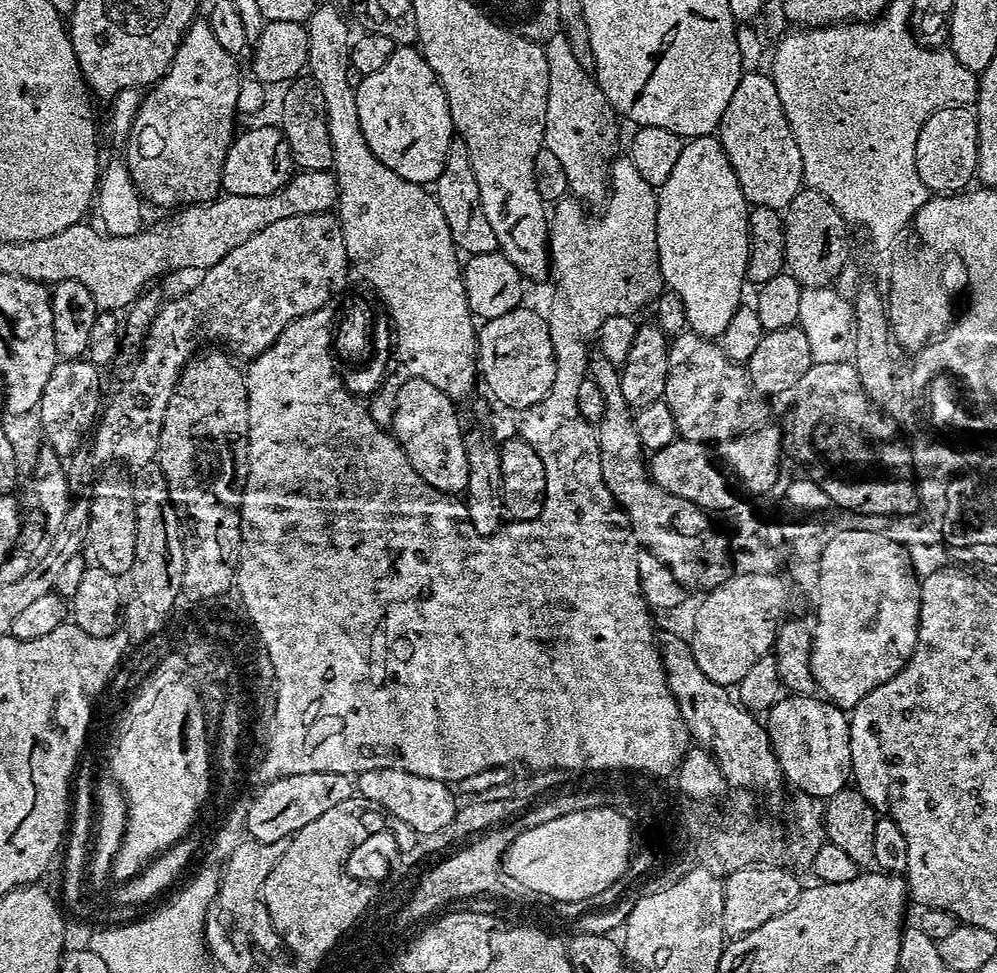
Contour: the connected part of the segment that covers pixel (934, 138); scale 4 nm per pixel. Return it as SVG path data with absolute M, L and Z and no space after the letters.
M969 105L942 107L923 123L915 146L914 162L918 178L934 194L963 191L975 177L977 168L977 120Z

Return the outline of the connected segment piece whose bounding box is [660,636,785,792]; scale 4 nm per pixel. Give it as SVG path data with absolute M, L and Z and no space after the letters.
M668 636L665 640L663 637L660 660L664 663L668 689L682 714L682 722L688 728L689 737L699 747L707 748L711 752L712 757L716 759L718 766L722 770L725 781L731 787L733 784L736 788L749 788L752 792L778 791L780 784L783 785L785 783L784 772L780 769L778 758L772 749L767 727L761 721L759 724L756 721L759 719L753 713L737 703L733 693L731 696L728 693L731 691L725 685L710 682L710 678L706 678L706 674L702 674L702 670L698 670L698 662L692 653L691 643L685 637L684 640L680 636Z

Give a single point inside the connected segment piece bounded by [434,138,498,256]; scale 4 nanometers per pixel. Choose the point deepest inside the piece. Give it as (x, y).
(456, 190)

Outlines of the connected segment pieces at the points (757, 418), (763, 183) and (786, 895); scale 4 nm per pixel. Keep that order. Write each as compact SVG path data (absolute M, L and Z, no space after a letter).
M694 331L683 332L668 345L668 373L666 374L665 402L674 414L674 426L679 439L693 440L699 444L715 444L718 440L733 440L743 432L761 427L768 416L768 408L763 399L754 391L744 364L735 364L720 349L715 339L700 336Z
M757 70L741 75L738 90L734 90L730 97L730 106L726 106L720 119L718 139L726 150L726 158L730 158L730 166L734 166L734 174L738 174L738 186L742 186L742 194L748 199L749 205L783 210L788 207L794 194L800 192L804 184L802 154L798 150L798 142L794 142L790 122L786 122L782 101L778 99L778 90L767 71Z
M763 866L736 870L723 877L722 922L725 933L732 938L744 936L748 932L758 930L758 926L770 922L770 918L778 918L778 914L790 910L790 906L794 906L802 891L799 878L801 877L795 871Z

